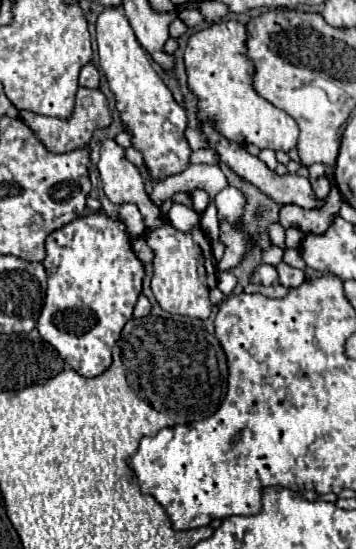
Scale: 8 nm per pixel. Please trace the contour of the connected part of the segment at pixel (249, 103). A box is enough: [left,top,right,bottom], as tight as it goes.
[184,20,298,150]

